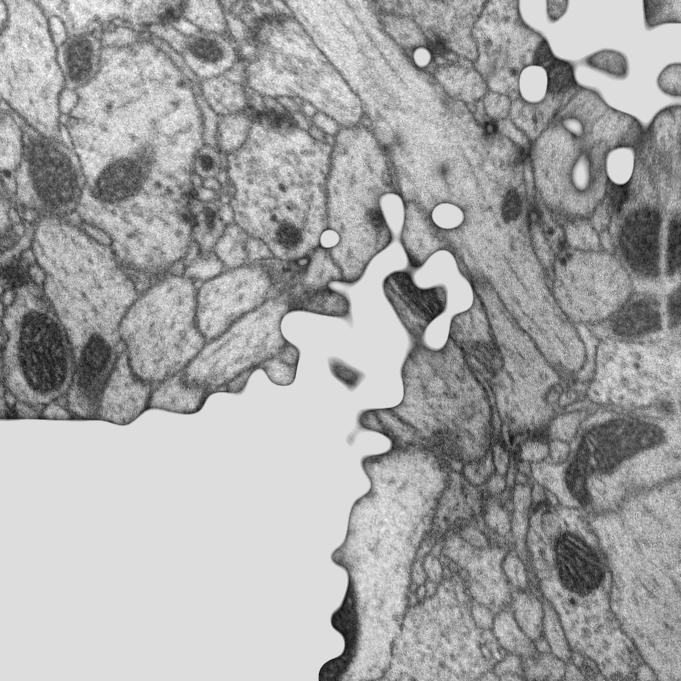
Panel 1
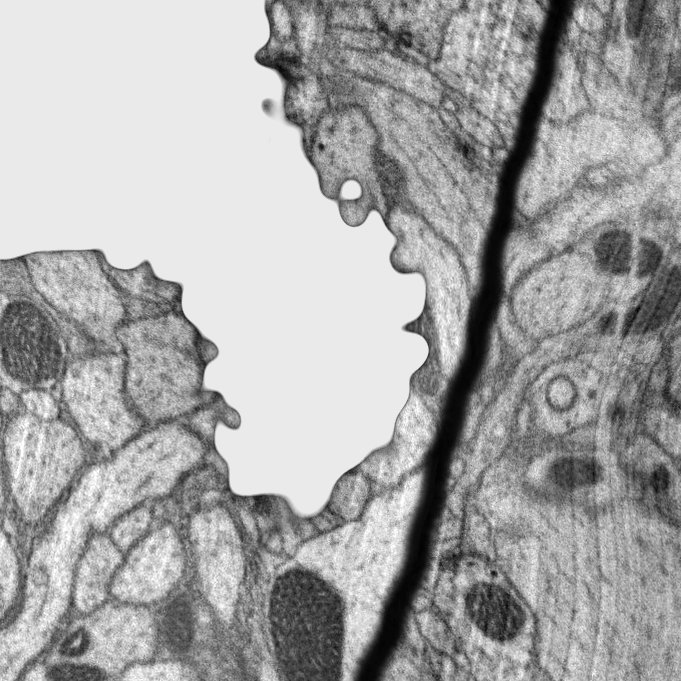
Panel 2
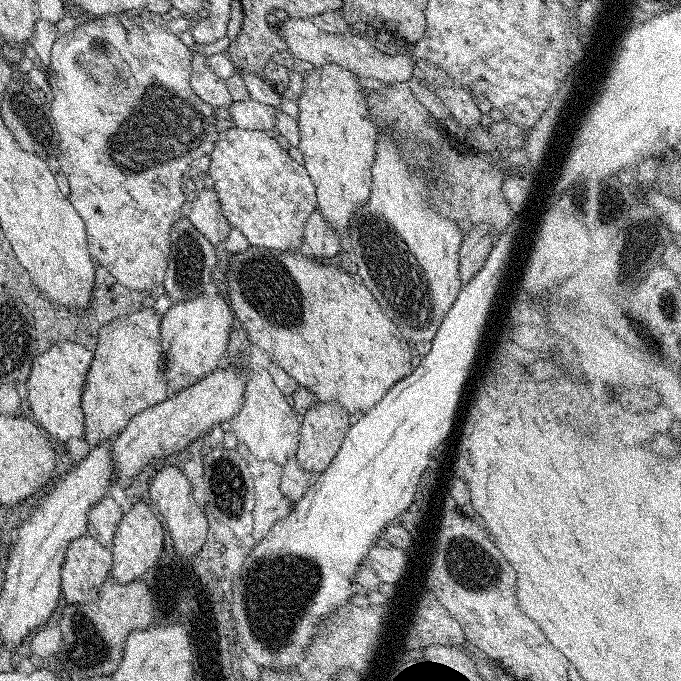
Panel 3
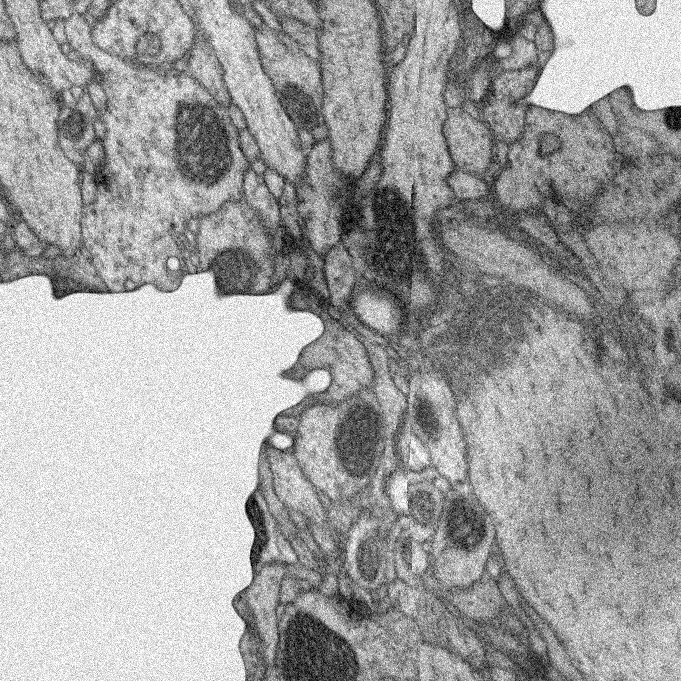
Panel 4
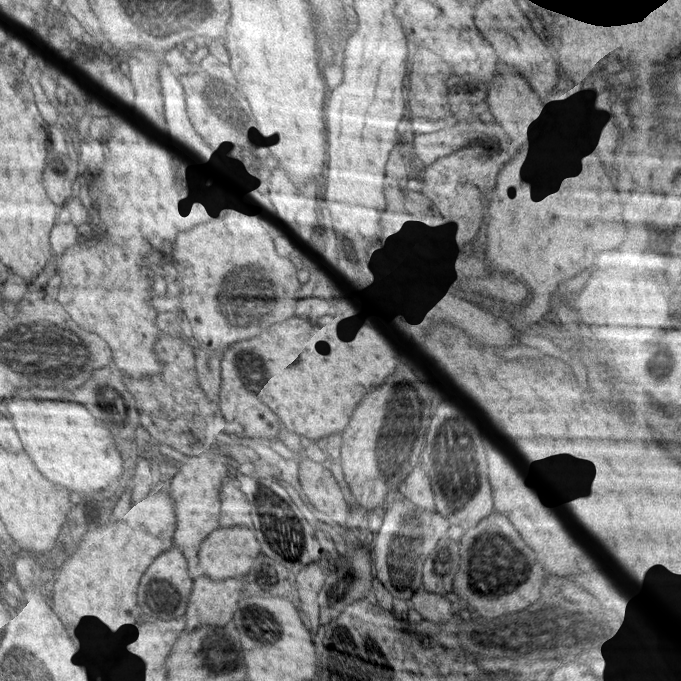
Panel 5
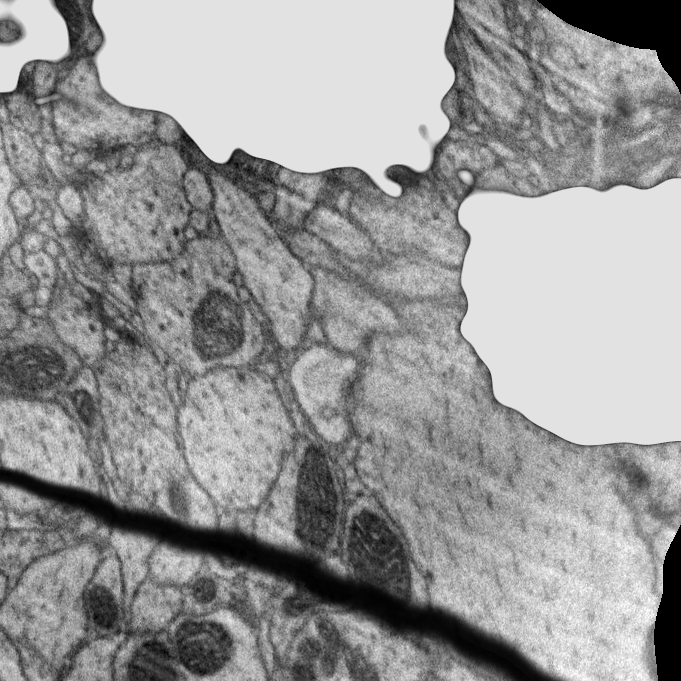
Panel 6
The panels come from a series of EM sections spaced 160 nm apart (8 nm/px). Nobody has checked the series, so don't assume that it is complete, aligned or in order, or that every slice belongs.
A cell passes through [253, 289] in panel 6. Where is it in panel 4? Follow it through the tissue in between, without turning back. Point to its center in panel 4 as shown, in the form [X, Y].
[219, 16]

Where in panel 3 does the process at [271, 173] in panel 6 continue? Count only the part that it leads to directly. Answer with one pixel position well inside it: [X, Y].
[300, 35]

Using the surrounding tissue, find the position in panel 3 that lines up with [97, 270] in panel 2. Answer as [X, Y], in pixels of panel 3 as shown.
[80, 253]

